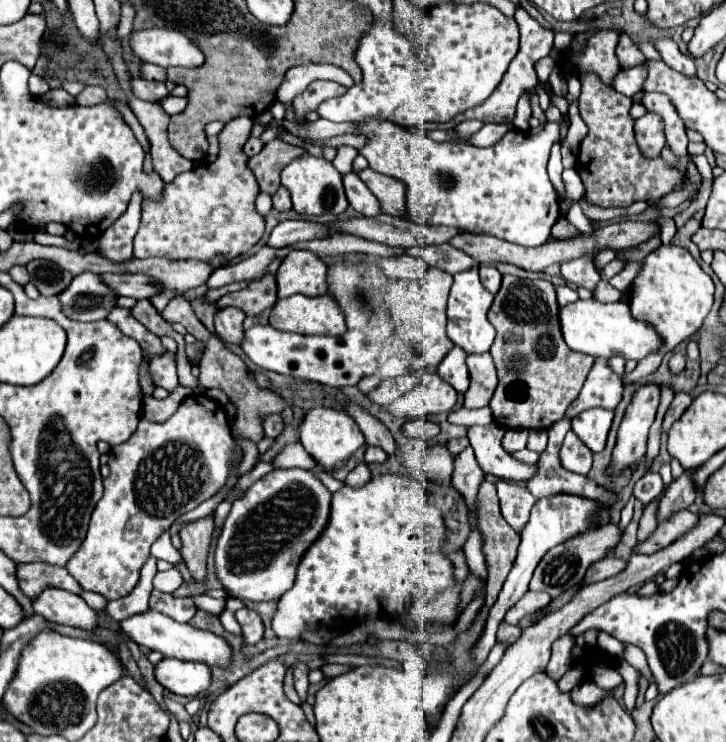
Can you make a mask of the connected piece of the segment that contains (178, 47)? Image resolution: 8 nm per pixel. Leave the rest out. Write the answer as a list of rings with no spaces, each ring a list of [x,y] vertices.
[[[151,28],[151,30],[133,30],[129,36],[131,52],[143,62],[151,62],[163,68],[183,66],[195,68],[203,64],[203,54],[189,38],[177,30]]]

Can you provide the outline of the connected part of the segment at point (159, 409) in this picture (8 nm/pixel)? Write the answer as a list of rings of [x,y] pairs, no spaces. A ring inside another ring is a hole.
[[[177,386],[165,400],[157,400],[153,396],[143,400],[143,418],[149,422],[165,422],[171,418],[171,414],[175,414],[175,410],[179,408],[179,404],[183,402],[183,398],[187,398],[191,394],[189,388]]]

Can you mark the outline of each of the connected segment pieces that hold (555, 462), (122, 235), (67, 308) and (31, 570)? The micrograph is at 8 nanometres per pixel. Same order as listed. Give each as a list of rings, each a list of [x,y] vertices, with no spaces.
[[[563,418],[559,422],[555,422],[551,428],[549,428],[549,446],[545,448],[545,452],[541,454],[539,462],[535,464],[537,466],[537,472],[525,482],[527,484],[527,490],[535,496],[535,498],[543,498],[543,496],[549,496],[549,494],[557,494],[557,492],[567,492],[567,494],[577,494],[577,496],[585,496],[585,498],[591,498],[591,500],[599,500],[599,502],[609,502],[611,506],[617,502],[617,494],[595,484],[593,480],[589,480],[587,476],[581,476],[581,474],[575,474],[575,472],[569,472],[561,466],[561,460],[559,460],[559,448],[561,448],[561,442],[565,438],[565,434],[571,430],[571,418]]]
[[[135,192],[127,212],[109,226],[99,238],[99,252],[113,262],[125,262],[133,258],[133,236],[137,234],[141,220],[141,194]]]
[[[83,272],[79,276],[75,276],[71,280],[71,284],[67,286],[67,290],[59,292],[59,302],[61,302],[61,310],[67,318],[77,320],[77,322],[95,322],[95,320],[103,320],[109,310],[115,306],[115,292],[111,292],[107,286],[103,286],[103,282],[99,282],[99,276],[93,272]]]
[[[17,564],[17,582],[25,596],[35,598],[43,586],[59,586],[63,590],[81,594],[81,584],[59,566],[47,566],[47,564]]]

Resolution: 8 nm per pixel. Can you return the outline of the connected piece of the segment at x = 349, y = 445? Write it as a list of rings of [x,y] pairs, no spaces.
[[[325,406],[311,408],[305,414],[301,428],[299,428],[299,438],[301,438],[303,448],[309,452],[309,456],[317,462],[317,466],[327,472],[337,470],[365,444],[365,436],[361,434],[359,426],[353,422],[353,418],[349,414],[335,410],[335,408],[325,408]]]

